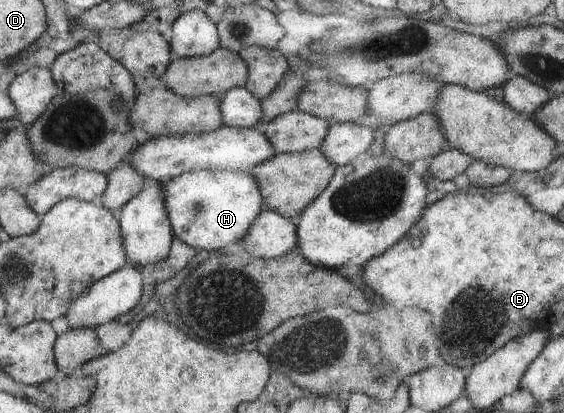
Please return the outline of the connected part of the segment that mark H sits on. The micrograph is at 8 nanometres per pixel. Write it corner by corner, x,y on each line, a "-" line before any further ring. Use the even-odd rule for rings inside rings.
221,126
220,129
202,134
152,137
137,146
130,164
150,181
160,181
165,188
165,203
173,232
191,247
208,253
235,250
238,242
248,236
253,222
264,210
257,180
247,171
276,156
269,138
257,126
238,128

